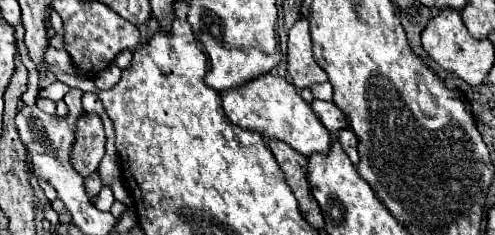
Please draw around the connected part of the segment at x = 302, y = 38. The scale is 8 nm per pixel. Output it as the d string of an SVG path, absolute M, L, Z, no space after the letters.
M300 18L288 32L288 74L298 90L328 80L328 74L324 74L312 56L310 22L306 18Z

